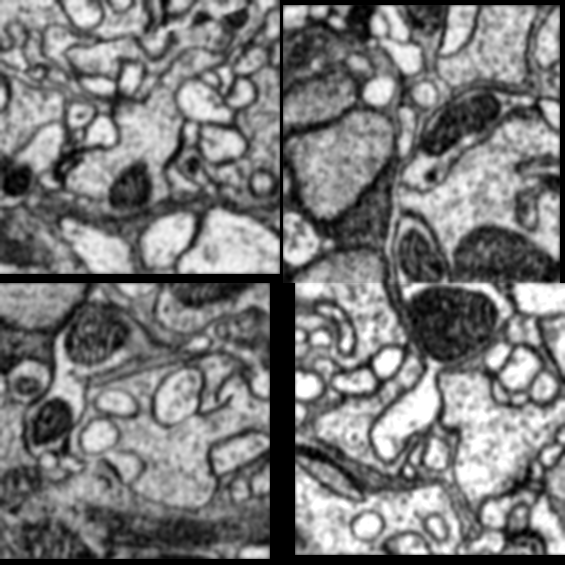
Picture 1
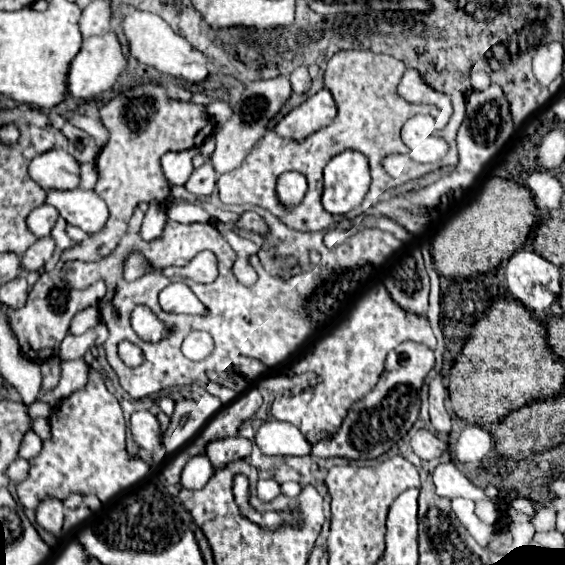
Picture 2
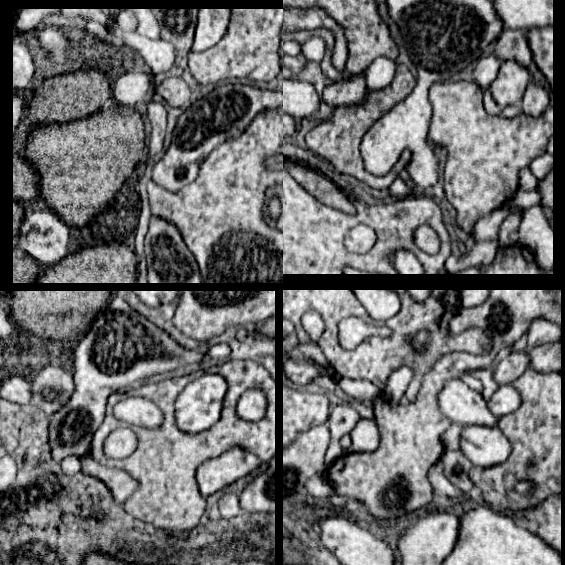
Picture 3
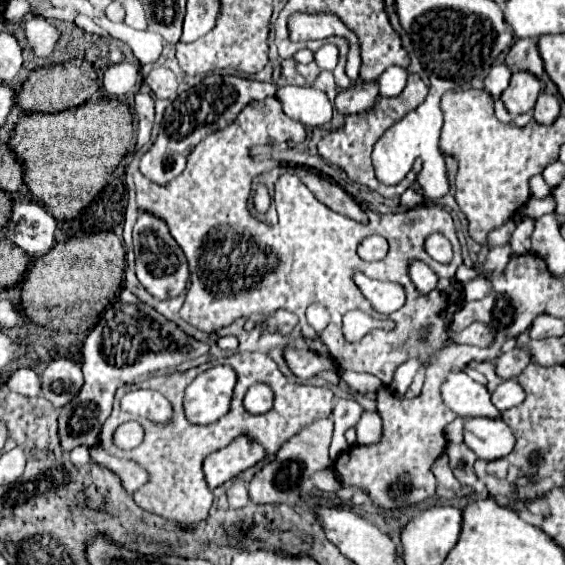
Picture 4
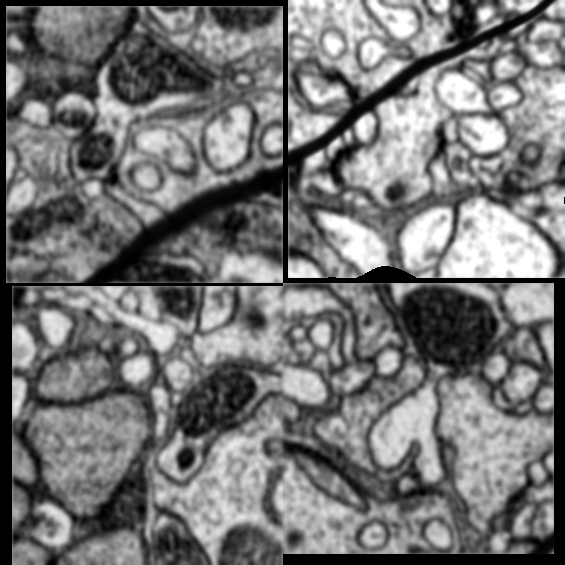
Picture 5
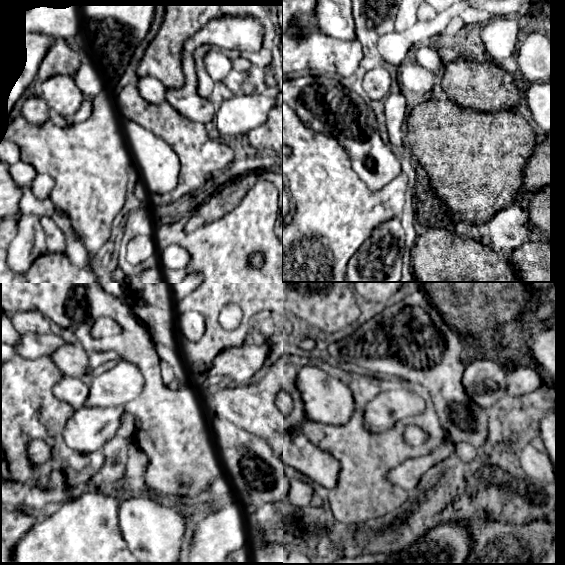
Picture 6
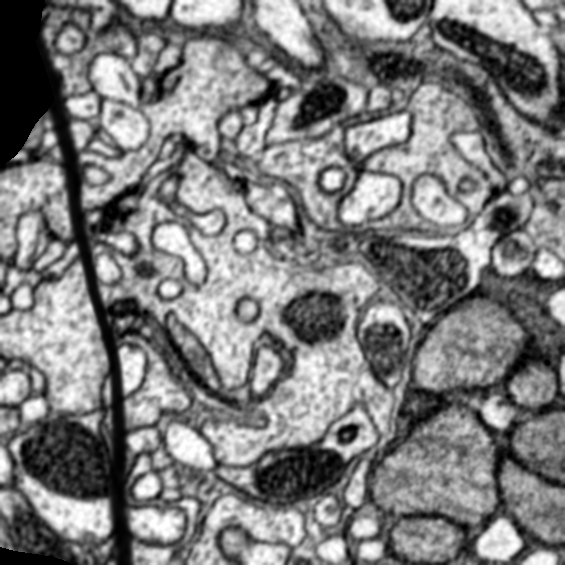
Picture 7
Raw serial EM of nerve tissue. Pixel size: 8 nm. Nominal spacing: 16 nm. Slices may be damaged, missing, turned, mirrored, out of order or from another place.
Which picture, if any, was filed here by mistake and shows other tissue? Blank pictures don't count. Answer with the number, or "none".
none

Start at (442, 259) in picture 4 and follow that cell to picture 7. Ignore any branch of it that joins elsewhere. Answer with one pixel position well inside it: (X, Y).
(107, 271)

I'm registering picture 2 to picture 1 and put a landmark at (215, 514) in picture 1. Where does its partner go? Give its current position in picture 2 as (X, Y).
(321, 49)

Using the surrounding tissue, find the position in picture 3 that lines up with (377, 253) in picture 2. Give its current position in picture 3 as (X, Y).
(201, 318)

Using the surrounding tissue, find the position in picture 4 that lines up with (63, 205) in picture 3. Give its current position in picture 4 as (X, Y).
(51, 196)

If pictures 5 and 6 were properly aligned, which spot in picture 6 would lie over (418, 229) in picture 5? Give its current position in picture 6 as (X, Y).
(158, 521)

